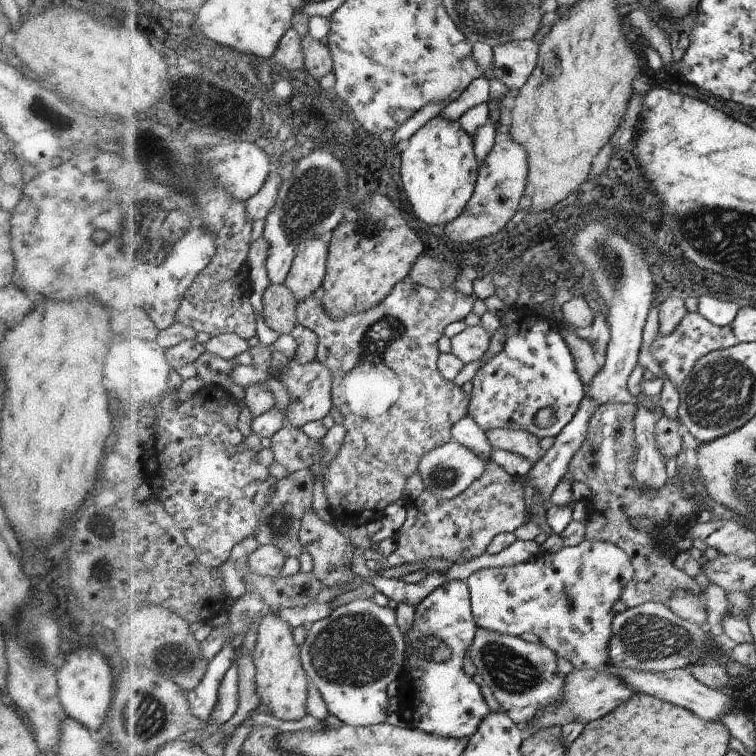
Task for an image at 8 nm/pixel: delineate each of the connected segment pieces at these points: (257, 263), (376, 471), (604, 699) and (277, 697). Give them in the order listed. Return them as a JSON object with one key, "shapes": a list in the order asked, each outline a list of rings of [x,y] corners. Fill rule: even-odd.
{"shapes":[[[[262,236],[252,244],[249,260],[247,261],[247,277],[250,278],[253,293],[251,303],[256,316],[264,317],[264,296],[266,290],[272,286],[268,271],[268,256],[270,256],[272,242]]],[[[408,276],[378,306],[340,320],[330,316],[321,295],[299,302],[299,324],[318,334],[317,361],[328,364],[334,374],[333,402],[345,417],[347,428],[345,442],[325,478],[326,492],[337,522],[357,527],[381,518],[391,502],[402,498],[406,481],[416,472],[420,460],[430,450],[452,441],[452,427],[469,416],[470,394],[442,378],[436,360],[440,354],[438,338],[444,334],[444,328],[450,322],[464,321],[476,300],[475,295],[466,296],[456,288],[434,290],[416,285]]],[[[610,665],[605,669],[599,668],[579,668],[576,667],[574,672],[566,675],[566,692],[564,692],[564,702],[558,706],[558,708],[544,708],[540,716],[540,720],[532,720],[530,724],[523,726],[522,735],[528,736],[548,728],[548,726],[565,726],[568,722],[582,722],[586,725],[588,722],[593,722],[602,718],[606,714],[613,712],[626,700],[630,700],[636,692],[626,684],[622,682],[620,676],[616,676],[610,668],[613,666]]],[[[271,609],[260,625],[259,640],[253,659],[257,667],[257,694],[281,720],[304,720],[308,715],[310,678],[303,662],[303,645],[296,642],[294,626]]]]}

